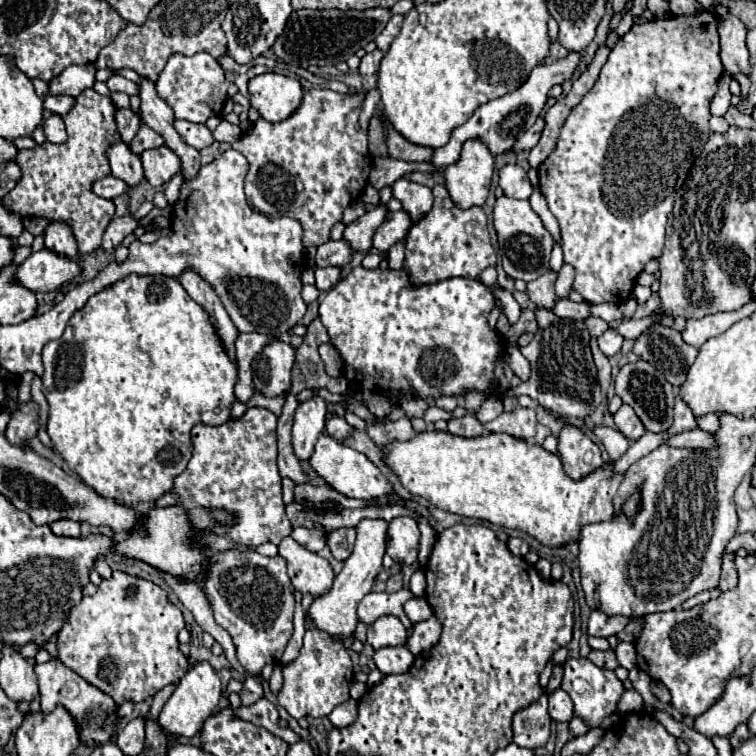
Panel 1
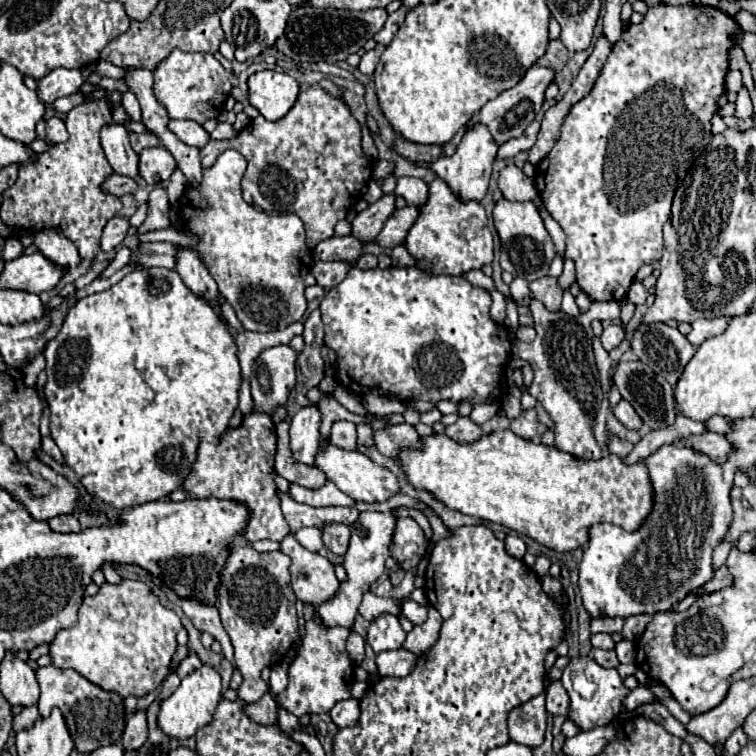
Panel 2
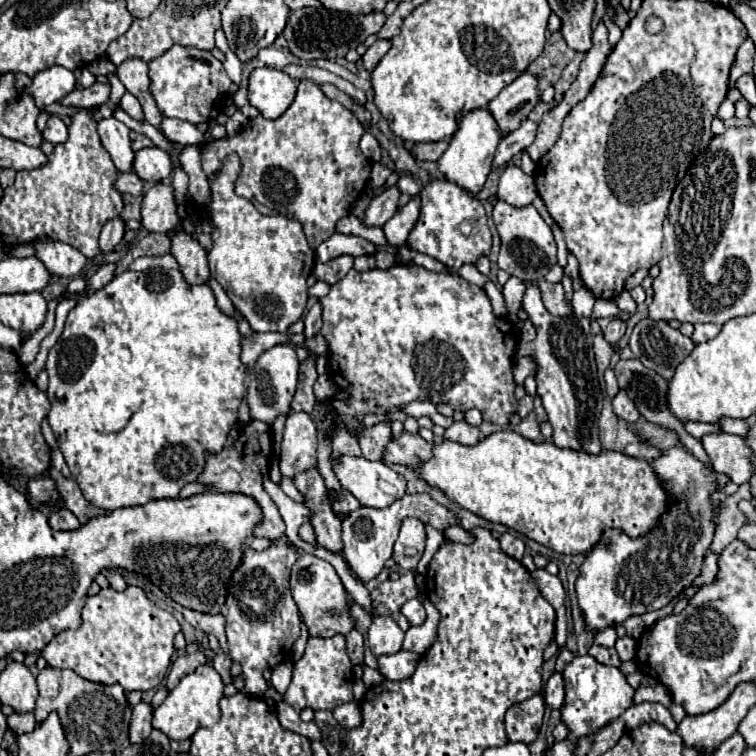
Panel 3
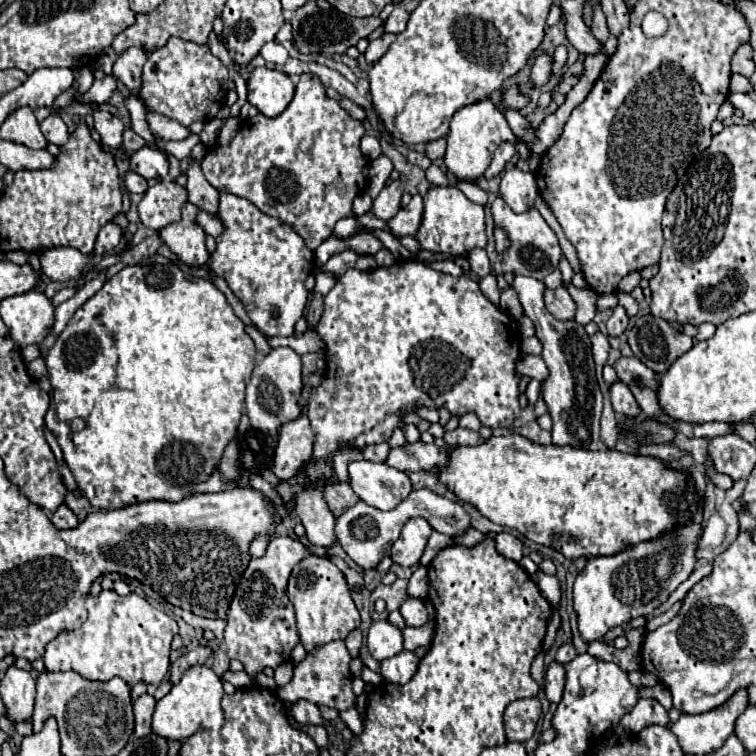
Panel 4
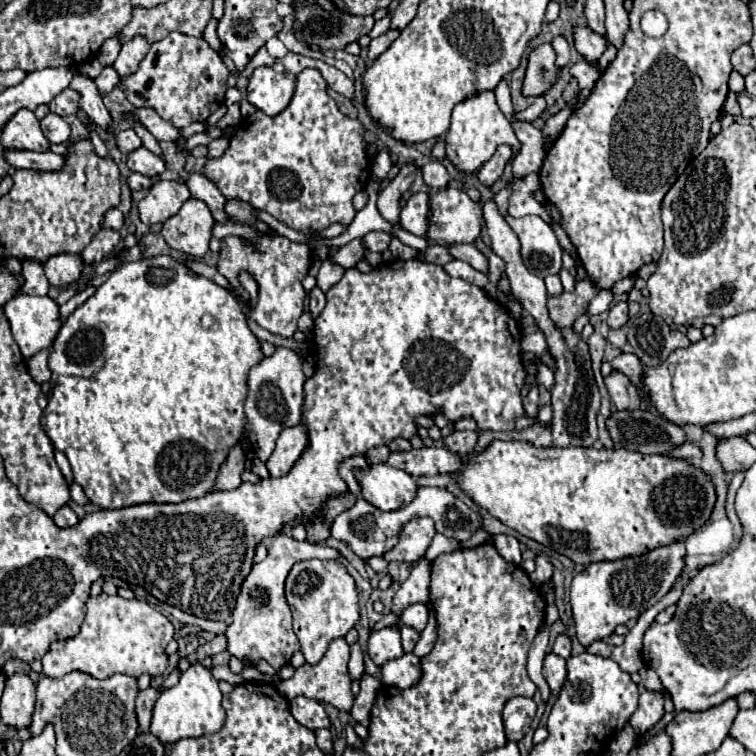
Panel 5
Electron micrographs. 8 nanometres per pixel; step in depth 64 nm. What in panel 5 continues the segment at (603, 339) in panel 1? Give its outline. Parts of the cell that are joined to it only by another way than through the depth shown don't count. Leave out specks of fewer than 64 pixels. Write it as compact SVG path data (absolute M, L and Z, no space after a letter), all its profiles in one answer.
M620 300L610 308L610 316L608 316L608 326L610 328L620 328L628 322L628 302Z

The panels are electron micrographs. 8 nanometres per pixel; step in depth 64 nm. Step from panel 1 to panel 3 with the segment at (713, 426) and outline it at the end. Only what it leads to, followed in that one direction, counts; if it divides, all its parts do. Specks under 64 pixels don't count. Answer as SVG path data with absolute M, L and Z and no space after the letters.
M724 418L724 420L720 420L718 424L720 424L720 426L724 428L724 432L728 432L728 434L746 436L746 434L750 432L750 426L748 426L748 422L746 422L746 420L732 420L732 418Z

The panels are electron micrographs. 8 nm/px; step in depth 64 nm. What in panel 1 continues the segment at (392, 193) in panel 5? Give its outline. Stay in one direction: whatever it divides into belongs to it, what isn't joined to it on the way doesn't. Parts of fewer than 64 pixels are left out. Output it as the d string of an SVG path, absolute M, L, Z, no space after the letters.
M378 204L374 210L368 210L358 220L346 226L344 238L352 244L352 248L356 248L356 252L368 252L372 248L372 236L376 228L384 222L386 214L388 214L386 204Z

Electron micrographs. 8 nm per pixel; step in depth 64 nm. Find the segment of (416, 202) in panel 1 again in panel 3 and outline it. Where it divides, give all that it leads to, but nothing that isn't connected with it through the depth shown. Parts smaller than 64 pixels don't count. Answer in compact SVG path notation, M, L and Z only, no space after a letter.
M402 176L400 182L398 182L398 186L400 186L402 192L406 192L406 194L410 194L410 196L420 194L420 186L418 186L418 184L414 182L414 178L410 178L410 176Z

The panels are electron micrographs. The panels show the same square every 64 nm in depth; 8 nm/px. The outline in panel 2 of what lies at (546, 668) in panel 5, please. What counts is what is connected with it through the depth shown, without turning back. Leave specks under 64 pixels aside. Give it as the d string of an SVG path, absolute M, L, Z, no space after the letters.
M560 680L550 682L550 686L546 688L546 710L550 714L562 714L562 716L566 716L568 712L568 694Z

